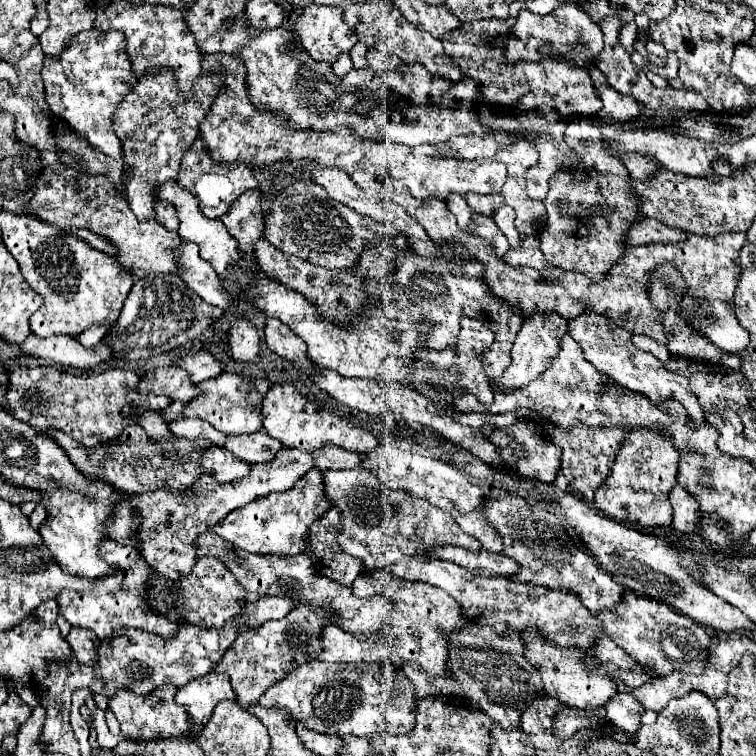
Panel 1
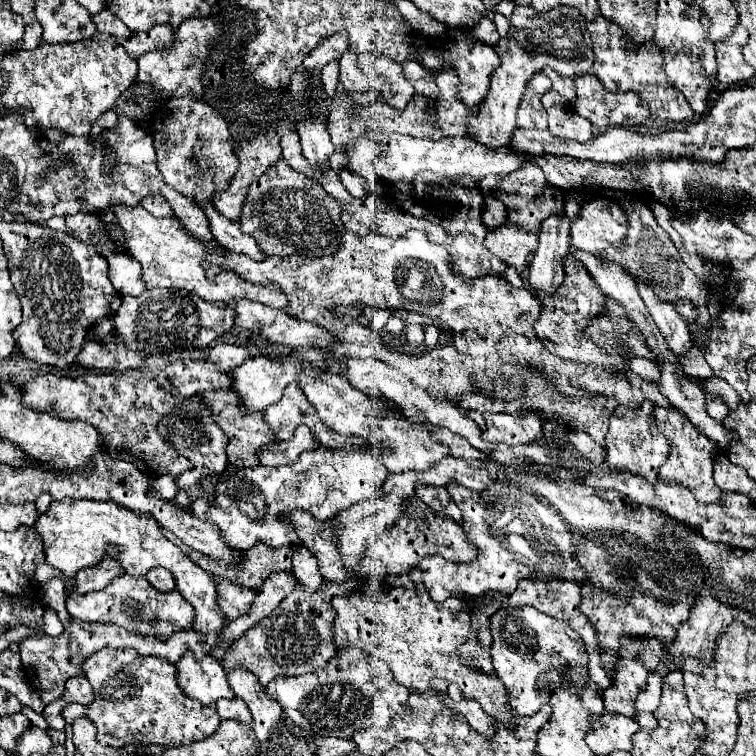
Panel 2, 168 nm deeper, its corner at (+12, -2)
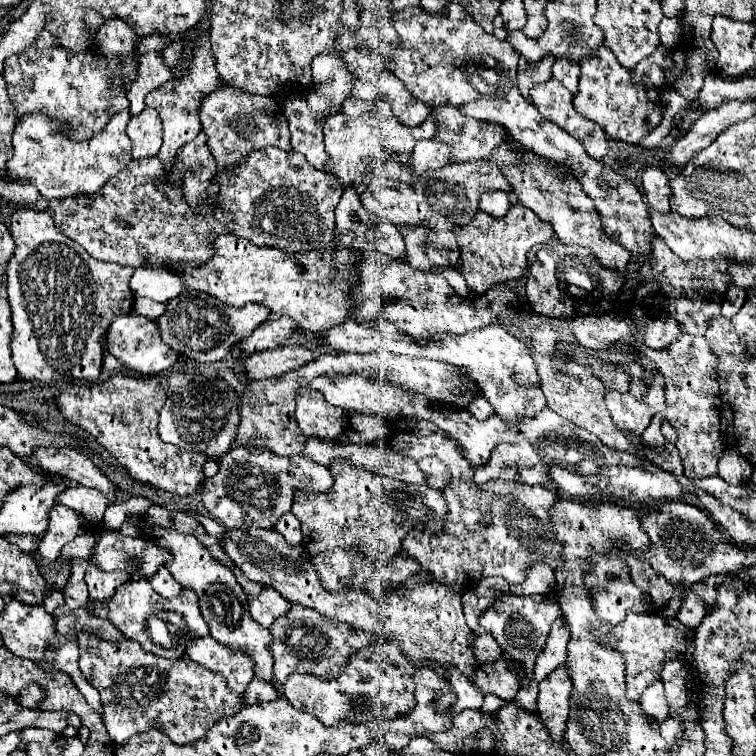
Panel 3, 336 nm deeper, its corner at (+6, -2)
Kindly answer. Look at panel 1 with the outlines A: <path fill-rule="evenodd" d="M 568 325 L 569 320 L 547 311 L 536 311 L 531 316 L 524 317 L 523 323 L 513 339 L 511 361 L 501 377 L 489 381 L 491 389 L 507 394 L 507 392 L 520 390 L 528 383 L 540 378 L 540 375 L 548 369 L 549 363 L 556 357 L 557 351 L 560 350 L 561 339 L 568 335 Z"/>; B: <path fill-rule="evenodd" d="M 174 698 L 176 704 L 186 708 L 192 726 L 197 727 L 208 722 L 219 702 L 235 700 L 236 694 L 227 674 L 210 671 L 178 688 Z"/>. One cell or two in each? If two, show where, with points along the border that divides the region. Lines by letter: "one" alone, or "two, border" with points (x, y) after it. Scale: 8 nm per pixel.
A: one
B: one

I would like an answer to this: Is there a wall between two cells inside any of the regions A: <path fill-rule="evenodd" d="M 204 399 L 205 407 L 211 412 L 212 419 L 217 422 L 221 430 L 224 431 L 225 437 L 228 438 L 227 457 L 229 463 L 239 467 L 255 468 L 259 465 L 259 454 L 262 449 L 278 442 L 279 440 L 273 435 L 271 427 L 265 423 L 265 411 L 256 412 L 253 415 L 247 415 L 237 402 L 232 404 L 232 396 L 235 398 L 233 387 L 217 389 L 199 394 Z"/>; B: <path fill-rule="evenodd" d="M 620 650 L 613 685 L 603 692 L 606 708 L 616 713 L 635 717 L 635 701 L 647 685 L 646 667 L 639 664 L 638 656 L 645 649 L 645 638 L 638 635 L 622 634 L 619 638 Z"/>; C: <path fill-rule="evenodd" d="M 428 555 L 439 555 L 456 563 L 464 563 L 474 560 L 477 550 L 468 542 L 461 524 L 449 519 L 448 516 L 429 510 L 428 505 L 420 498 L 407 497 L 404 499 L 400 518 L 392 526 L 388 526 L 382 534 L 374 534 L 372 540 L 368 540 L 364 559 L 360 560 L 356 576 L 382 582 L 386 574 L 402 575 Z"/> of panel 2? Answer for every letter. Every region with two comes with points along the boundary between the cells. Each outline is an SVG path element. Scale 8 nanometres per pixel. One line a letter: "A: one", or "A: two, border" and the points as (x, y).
A: one
B: one
C: one

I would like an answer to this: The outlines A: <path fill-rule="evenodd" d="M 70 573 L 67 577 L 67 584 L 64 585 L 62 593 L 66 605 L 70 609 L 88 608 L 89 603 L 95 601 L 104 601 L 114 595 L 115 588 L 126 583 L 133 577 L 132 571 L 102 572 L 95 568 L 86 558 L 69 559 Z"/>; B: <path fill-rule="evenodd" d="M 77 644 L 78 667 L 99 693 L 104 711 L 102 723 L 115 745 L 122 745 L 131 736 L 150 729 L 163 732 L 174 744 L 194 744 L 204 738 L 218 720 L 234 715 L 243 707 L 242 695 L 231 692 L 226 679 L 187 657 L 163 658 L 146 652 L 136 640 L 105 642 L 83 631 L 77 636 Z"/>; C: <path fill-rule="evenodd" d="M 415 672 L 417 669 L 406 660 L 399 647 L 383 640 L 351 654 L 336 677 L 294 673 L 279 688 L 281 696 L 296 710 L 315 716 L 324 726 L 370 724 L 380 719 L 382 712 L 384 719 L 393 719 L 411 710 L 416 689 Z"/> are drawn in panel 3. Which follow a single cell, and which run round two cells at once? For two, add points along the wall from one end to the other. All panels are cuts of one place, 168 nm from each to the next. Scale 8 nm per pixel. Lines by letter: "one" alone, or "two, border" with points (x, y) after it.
A: two, border (89, 563), (83, 577), (88, 590), (89, 602)
B: one
C: one

